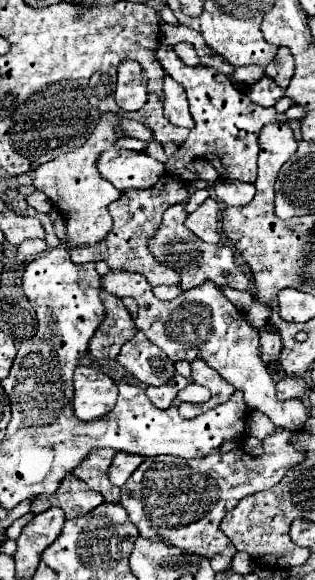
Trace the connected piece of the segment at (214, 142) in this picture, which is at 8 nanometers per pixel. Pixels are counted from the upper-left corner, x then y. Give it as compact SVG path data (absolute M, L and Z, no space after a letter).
M160 44L154 54L156 60L162 64L164 72L178 84L182 84L190 104L190 114L196 122L194 130L190 130L188 140L178 148L174 156L170 156L166 168L188 168L190 162L194 162L194 158L204 158L210 160L210 164L218 170L220 178L254 184L257 179L256 160L258 160L256 140L262 126L268 120L276 118L276 110L252 104L252 100L248 100L244 92L238 92L238 88L230 82L228 76L216 72L214 68L186 66L176 56L172 46Z

